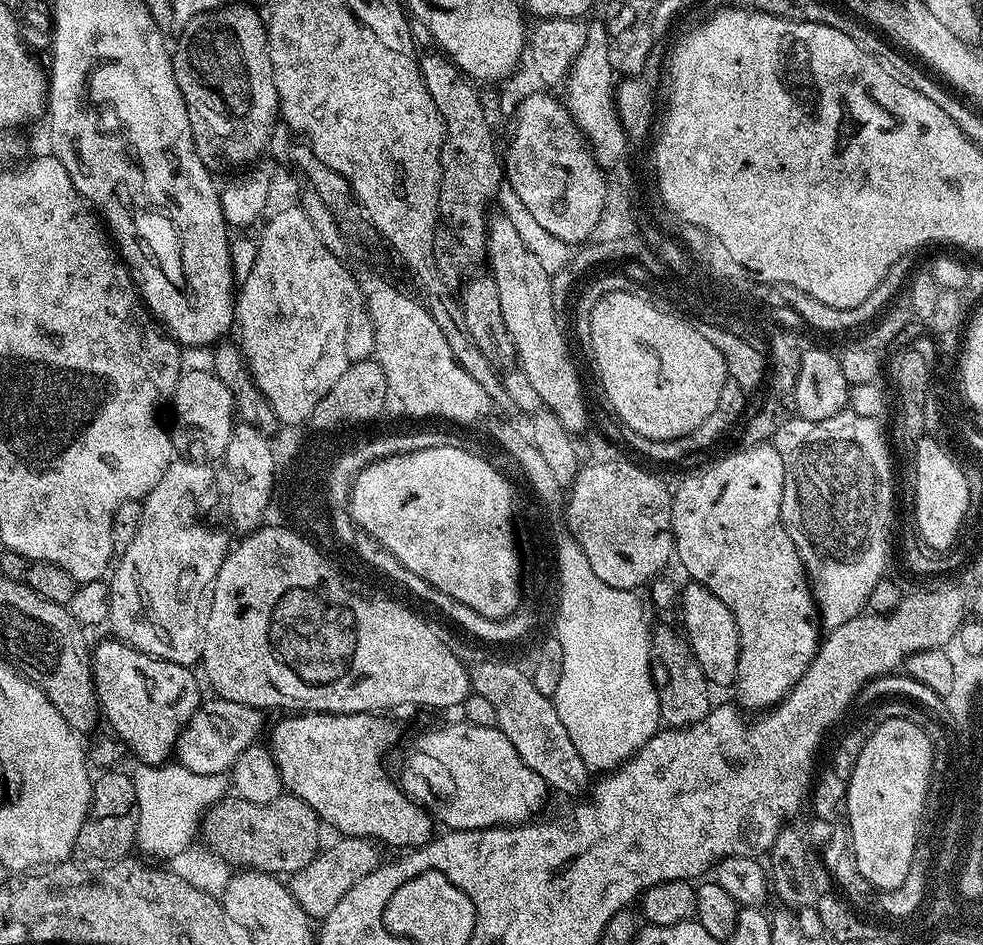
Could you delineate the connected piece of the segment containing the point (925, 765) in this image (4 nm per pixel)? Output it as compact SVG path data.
M904 719L882 721L870 733L868 741L858 756L857 764L846 781L848 792L846 791L842 803L844 808L848 807L846 829L852 836L854 858L861 877L873 889L881 892L892 891L902 886L910 871L916 839L922 832L920 815L925 815L924 804L927 801L929 784L934 773L932 753L934 747L930 738L913 722Z

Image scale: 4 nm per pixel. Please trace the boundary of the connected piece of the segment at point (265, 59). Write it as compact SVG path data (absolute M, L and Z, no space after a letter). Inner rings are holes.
M229 3L223 8L199 12L179 29L180 41L174 44L172 69L182 90L182 98L190 114L190 126L198 150L198 158L213 174L223 168L236 168L265 155L270 142L271 128L278 119L278 101L272 63L268 53L268 34L265 21L244 4Z

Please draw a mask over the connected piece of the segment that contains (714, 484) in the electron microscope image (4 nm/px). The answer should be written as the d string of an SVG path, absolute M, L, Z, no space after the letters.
M754 444L741 447L741 452L736 452L733 456L724 456L717 464L712 464L709 468L704 468L701 472L696 472L693 476L688 476L672 492L672 543L674 545L674 556L680 564L689 572L691 579L697 584L706 586L710 594L718 594L722 602L730 609L730 614L734 614L734 622L738 626L738 674L734 685L735 703L741 709L760 708L756 710L771 710L780 701L785 700L791 692L792 687L799 682L802 674L812 664L816 657L816 649L820 646L822 639L822 625L818 619L818 609L816 601L812 598L812 590L808 582L808 575L804 573L804 566L800 562L800 555L790 538L786 534L784 523L780 520L780 495L784 493L784 471L782 470L782 458L778 450L771 444Z

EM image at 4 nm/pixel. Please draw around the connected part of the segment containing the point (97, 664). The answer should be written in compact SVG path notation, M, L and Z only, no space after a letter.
M107 639L91 649L92 677L103 719L139 763L159 766L173 755L181 730L202 703L196 676L189 665L159 660L121 640Z

